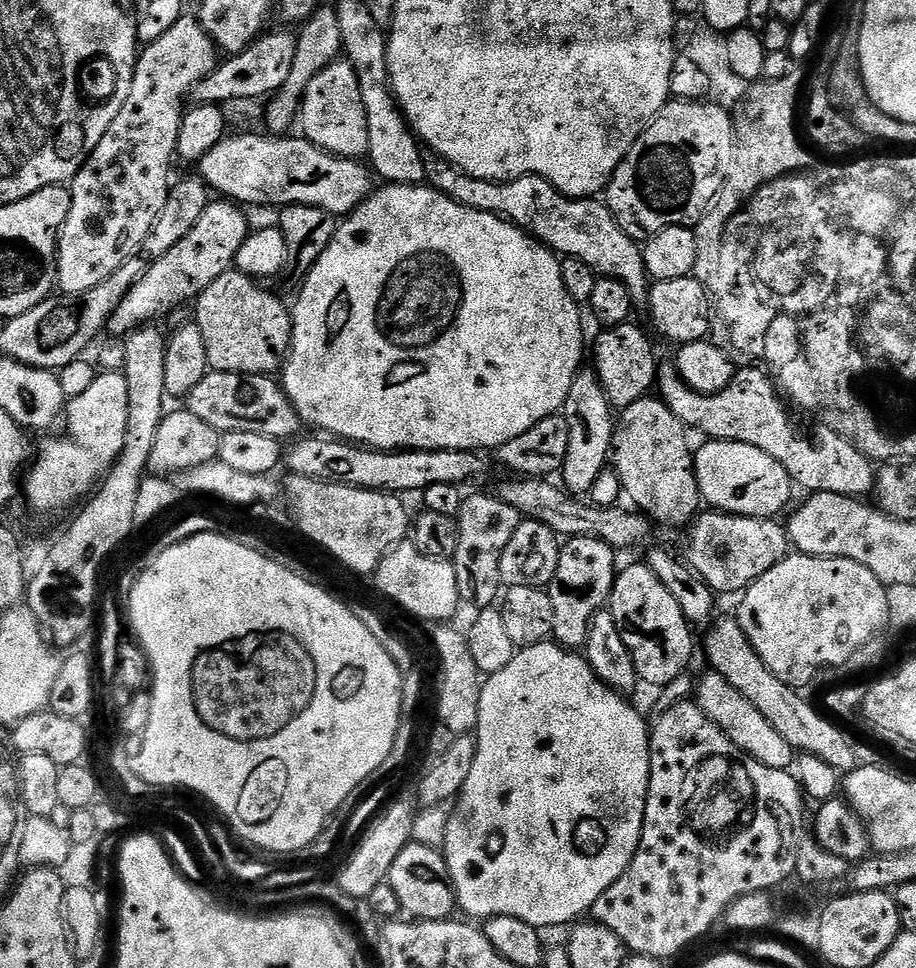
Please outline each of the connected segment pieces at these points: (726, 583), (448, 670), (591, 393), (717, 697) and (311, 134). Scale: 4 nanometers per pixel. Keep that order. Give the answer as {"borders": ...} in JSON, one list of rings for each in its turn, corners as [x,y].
{"borders":[[[[704,510],[697,515],[690,531],[686,563],[717,594],[743,593],[755,580],[762,578],[766,570],[778,566],[778,562],[782,562],[790,552],[787,527],[776,518],[763,520]]],[[[432,622],[427,625],[428,636],[436,647],[436,656],[440,659],[440,697],[436,700],[436,712],[439,723],[445,724],[456,736],[475,733],[478,722],[478,702],[482,687],[482,673],[474,666],[474,657],[470,654],[467,635],[448,622]]],[[[581,370],[576,373],[562,415],[570,426],[570,450],[562,469],[563,487],[573,494],[591,493],[594,482],[598,482],[598,474],[609,467],[614,435],[614,409],[608,403],[595,371]]],[[[711,670],[705,672],[705,676],[698,680],[694,688],[694,700],[701,710],[724,731],[734,746],[738,746],[738,750],[762,762],[762,766],[770,766],[774,770],[791,769],[798,753],[790,746],[790,742],[786,742],[786,738],[782,738],[782,734],[778,734],[778,730],[766,722],[766,717],[739,690],[734,690],[734,686],[730,686],[722,674]]],[[[336,59],[306,86],[304,98],[300,101],[298,124],[299,127],[304,127],[302,136],[305,140],[309,140],[315,147],[330,155],[357,161],[367,157],[370,134],[366,134],[366,106],[362,106],[362,90],[358,88],[358,74],[347,59]]]]}

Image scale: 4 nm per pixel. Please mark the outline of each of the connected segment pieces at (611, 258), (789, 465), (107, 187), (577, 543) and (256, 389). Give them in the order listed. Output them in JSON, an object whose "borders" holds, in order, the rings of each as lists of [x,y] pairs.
{"borders":[[[[431,150],[424,152],[424,165],[427,187],[446,194],[470,210],[503,216],[561,257],[586,262],[597,277],[622,282],[622,286],[630,290],[633,305],[647,305],[650,277],[641,245],[618,226],[607,203],[596,198],[574,200],[571,196],[564,196],[541,176],[523,176],[507,182],[479,180]]],[[[661,363],[656,373],[655,387],[659,399],[663,400],[674,418],[678,418],[693,433],[701,432],[704,438],[758,446],[758,450],[763,450],[779,462],[799,487],[801,484],[808,488],[809,493],[837,492],[843,496],[867,497],[867,492],[869,495],[873,491],[878,475],[873,461],[863,456],[848,438],[839,436],[823,422],[817,423],[817,428],[809,436],[803,436],[792,425],[787,410],[780,405],[773,377],[767,371],[756,368],[741,367],[726,390],[713,396],[703,396],[686,386],[675,366]]],[[[191,14],[181,16],[178,22],[174,22],[174,26],[170,26],[170,30],[166,30],[166,34],[162,34],[162,38],[158,38],[154,43],[147,45],[139,53],[136,69],[134,70],[134,78],[130,86],[130,98],[126,98],[122,110],[118,110],[118,118],[114,118],[114,122],[110,122],[110,130],[106,130],[102,142],[98,142],[98,146],[92,151],[88,161],[80,167],[80,173],[76,175],[75,180],[71,181],[70,184],[70,191],[72,193],[70,214],[66,218],[66,222],[60,227],[60,237],[56,240],[56,283],[59,291],[62,290],[61,293],[64,296],[77,296],[83,292],[94,290],[99,284],[104,284],[111,276],[116,275],[116,271],[125,262],[131,260],[133,256],[143,249],[144,240],[150,234],[158,214],[162,214],[162,206],[166,206],[166,198],[168,197],[168,189],[170,187],[168,167],[171,166],[172,160],[174,161],[176,156],[176,143],[180,137],[180,123],[184,120],[184,113],[186,111],[184,99],[187,101],[191,97],[192,91],[217,68],[218,59],[216,60],[216,56],[218,57],[216,44],[210,38],[208,31],[200,25],[199,19],[195,15],[191,16]]],[[[595,534],[573,536],[561,547],[556,577],[550,585],[550,595],[554,602],[552,636],[555,643],[569,650],[580,650],[587,645],[592,619],[609,603],[612,594],[618,571],[616,556],[617,549],[611,548]]],[[[210,370],[202,378],[202,382],[198,382],[194,390],[190,390],[186,398],[186,410],[194,414],[194,418],[202,418],[206,426],[221,434],[266,434],[281,442],[291,441],[301,435],[302,421],[298,410],[294,410],[290,398],[284,393],[283,383],[271,375],[246,376],[243,372]]]]}

